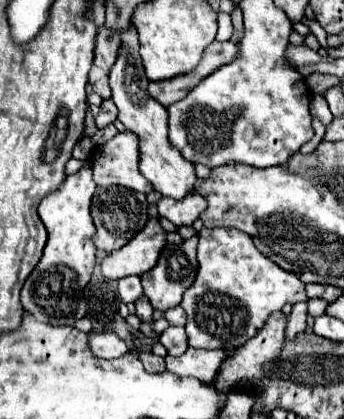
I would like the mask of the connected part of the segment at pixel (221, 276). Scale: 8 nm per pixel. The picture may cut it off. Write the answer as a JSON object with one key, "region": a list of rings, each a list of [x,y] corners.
{"region":[[[203,227],[199,231],[197,259],[199,259],[199,271],[197,271],[195,283],[183,293],[183,301],[181,301],[181,307],[187,313],[185,331],[187,331],[191,347],[237,349],[243,343],[247,343],[265,325],[265,321],[269,319],[273,311],[279,311],[285,303],[307,301],[305,285],[299,281],[299,277],[293,273],[285,273],[279,265],[273,265],[269,257],[257,253],[257,247],[253,245],[251,237],[239,229]]]}

